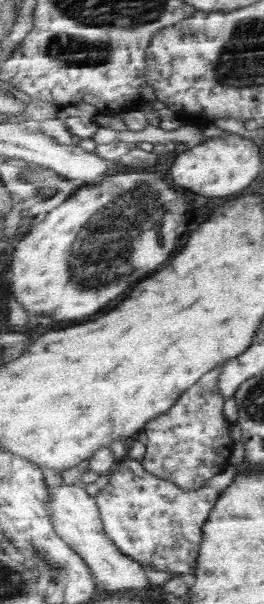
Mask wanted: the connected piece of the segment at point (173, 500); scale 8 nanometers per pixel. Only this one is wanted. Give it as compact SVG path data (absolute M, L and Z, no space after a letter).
M124 458L112 473L111 484L98 494L105 530L112 536L117 546L141 564L154 565L161 572L196 575L200 567L200 554L204 543L204 526L209 522L213 509L237 478L241 466L229 465L220 475L209 482L208 487L199 491L189 491L174 484L172 480L149 472L140 460Z

